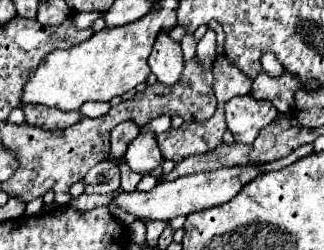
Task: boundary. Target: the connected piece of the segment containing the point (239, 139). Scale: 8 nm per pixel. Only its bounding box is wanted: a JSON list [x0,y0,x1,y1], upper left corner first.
[226,95,272,143]

